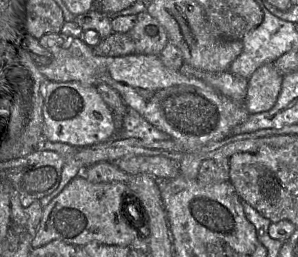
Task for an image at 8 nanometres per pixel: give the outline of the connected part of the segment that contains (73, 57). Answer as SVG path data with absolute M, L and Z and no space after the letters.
M62 32L41 34L39 41L50 54L49 62L43 66L47 81L76 81L95 87L104 83L115 89L130 110L136 111L187 151L179 161L180 174L187 179L197 179L203 161L192 152L203 145L229 137L234 127L250 115L244 103L227 98L198 78L169 69L159 56L97 55L81 37L75 38Z

